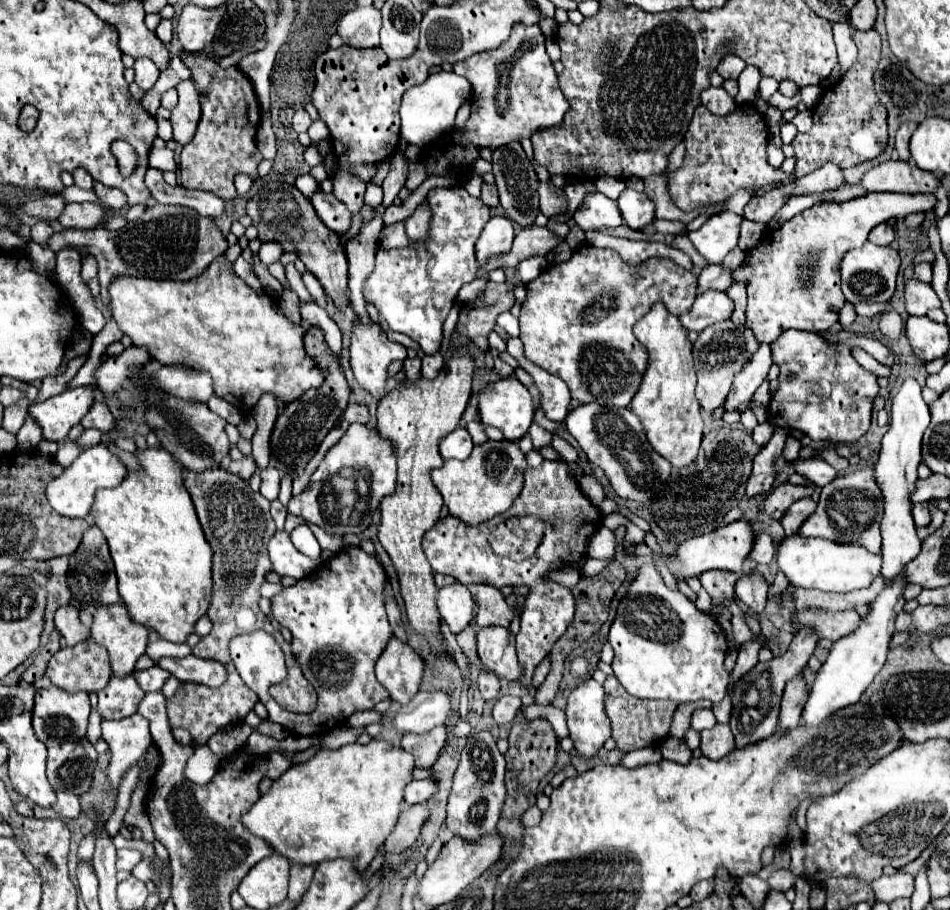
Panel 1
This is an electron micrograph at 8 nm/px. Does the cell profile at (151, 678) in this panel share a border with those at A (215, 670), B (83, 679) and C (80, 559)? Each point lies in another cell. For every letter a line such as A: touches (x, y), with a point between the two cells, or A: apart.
A: touches (163, 668)
B: apart
C: apart

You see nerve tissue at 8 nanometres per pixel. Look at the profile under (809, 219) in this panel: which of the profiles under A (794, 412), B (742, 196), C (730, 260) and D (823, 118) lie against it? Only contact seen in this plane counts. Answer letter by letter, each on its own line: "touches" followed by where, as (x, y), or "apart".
A: touches (799, 329)
B: apart
C: touches (741, 262)
D: apart

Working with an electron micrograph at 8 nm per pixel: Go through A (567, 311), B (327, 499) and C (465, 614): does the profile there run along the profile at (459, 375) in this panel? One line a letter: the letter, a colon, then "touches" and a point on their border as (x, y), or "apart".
A: apart
B: touches (396, 463)
C: touches (436, 604)

